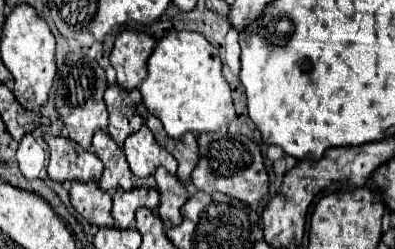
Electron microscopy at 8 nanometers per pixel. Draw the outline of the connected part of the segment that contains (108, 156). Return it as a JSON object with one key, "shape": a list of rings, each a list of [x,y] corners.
{"shape":[[[95,132],[93,134],[93,152],[101,158],[101,162],[105,164],[105,170],[99,178],[99,186],[113,194],[117,188],[123,188],[123,190],[131,190],[133,184],[131,184],[131,170],[129,170],[129,164],[125,160],[125,154],[121,150],[121,146],[117,146],[111,136],[107,132]]]}

